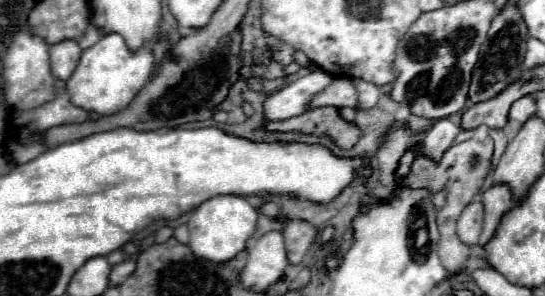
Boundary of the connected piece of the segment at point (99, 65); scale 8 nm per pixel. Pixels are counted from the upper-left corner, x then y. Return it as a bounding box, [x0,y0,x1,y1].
[67,33,155,115]

